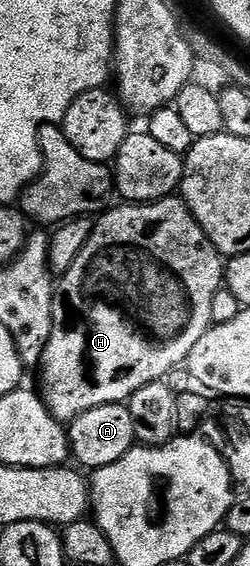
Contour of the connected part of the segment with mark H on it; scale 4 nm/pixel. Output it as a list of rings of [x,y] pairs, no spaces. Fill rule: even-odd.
[[[168,197],[159,199],[155,203],[140,203],[138,205],[118,205],[98,216],[94,224],[89,241],[81,253],[77,253],[77,261],[67,272],[61,276],[57,283],[57,294],[53,305],[53,329],[49,341],[45,345],[43,355],[37,364],[39,370],[39,387],[41,398],[45,406],[51,411],[54,419],[60,421],[70,421],[76,419],[81,413],[93,409],[97,405],[109,405],[110,403],[126,403],[137,389],[150,383],[158,383],[168,378],[174,367],[182,368],[187,362],[189,353],[197,341],[208,329],[213,326],[211,314],[213,313],[213,297],[225,283],[225,259],[219,254],[219,250],[209,241],[205,229],[193,217],[193,213],[188,209],[186,203],[179,197]]]

